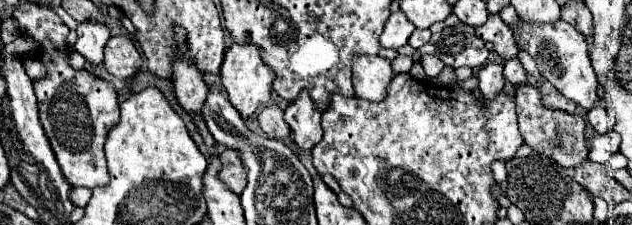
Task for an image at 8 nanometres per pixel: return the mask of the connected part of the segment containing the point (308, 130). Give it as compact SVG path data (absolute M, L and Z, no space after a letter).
M303 90L295 102L289 102L285 120L291 126L293 138L301 148L309 150L319 142L319 138L323 138L321 110L317 110L315 102L311 102L307 90Z

